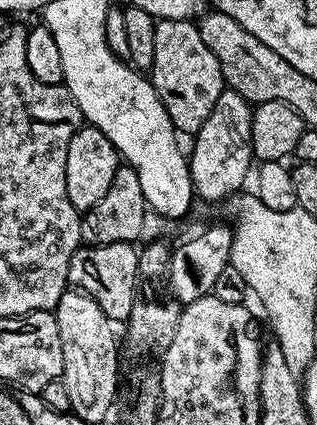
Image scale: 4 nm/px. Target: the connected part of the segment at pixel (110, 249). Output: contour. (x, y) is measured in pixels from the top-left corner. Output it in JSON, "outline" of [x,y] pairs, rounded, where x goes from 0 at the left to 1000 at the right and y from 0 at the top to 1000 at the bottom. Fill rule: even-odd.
{"outline":[[[360,569],[356,574],[284,574],[243,584],[221,607],[215,666],[230,680],[271,687],[356,758],[401,755],[429,694],[429,647],[435,645],[438,591],[416,574]]]}

